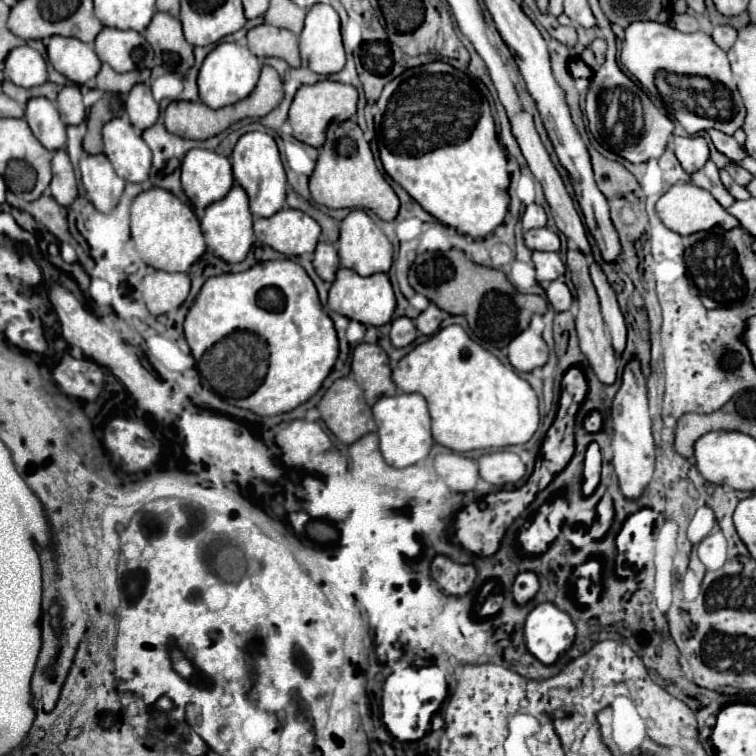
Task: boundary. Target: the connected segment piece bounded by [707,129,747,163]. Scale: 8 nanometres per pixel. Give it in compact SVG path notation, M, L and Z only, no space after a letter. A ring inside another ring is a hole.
M709 129L707 133L709 133L715 149L717 149L719 153L723 153L725 157L729 157L733 163L739 163L739 161L747 155L745 149L743 149L733 137L729 137L729 135L721 133L721 131L715 131L715 129Z

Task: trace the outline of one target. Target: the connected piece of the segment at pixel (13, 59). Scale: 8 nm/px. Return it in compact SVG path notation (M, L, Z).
M29 45L15 47L3 65L3 73L9 81L19 87L35 87L47 81L47 65L39 51L31 49Z

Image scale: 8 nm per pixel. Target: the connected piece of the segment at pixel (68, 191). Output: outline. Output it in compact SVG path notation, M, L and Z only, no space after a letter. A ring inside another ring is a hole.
M59 149L53 155L53 179L49 185L49 193L59 205L71 205L77 197L75 173L65 149Z

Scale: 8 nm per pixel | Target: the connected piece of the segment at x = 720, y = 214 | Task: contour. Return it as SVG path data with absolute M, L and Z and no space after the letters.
M675 183L655 205L659 219L663 221L663 225L679 235L691 235L697 231L707 231L715 225L719 225L721 229L733 229L739 227L739 221L735 217L731 217L713 197L709 191L693 185L693 183Z

